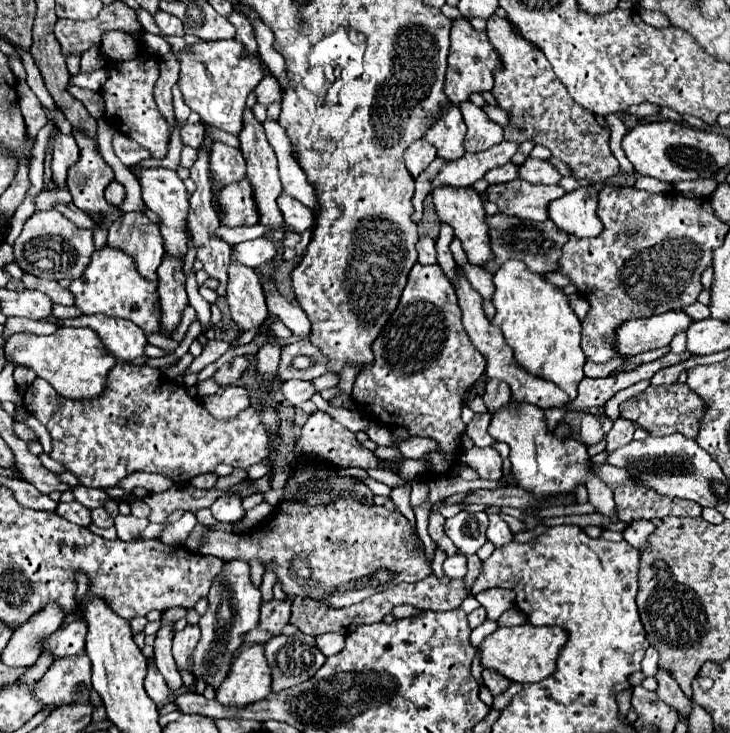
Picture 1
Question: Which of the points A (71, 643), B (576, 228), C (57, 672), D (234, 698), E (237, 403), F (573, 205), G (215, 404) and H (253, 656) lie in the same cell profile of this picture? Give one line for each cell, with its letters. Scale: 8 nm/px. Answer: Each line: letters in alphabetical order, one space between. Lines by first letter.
A
B F
C
D H
E G

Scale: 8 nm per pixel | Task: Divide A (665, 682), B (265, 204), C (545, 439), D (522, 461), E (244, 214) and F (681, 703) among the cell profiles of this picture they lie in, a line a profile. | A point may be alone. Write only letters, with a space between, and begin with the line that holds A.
A F
B
C D
E

